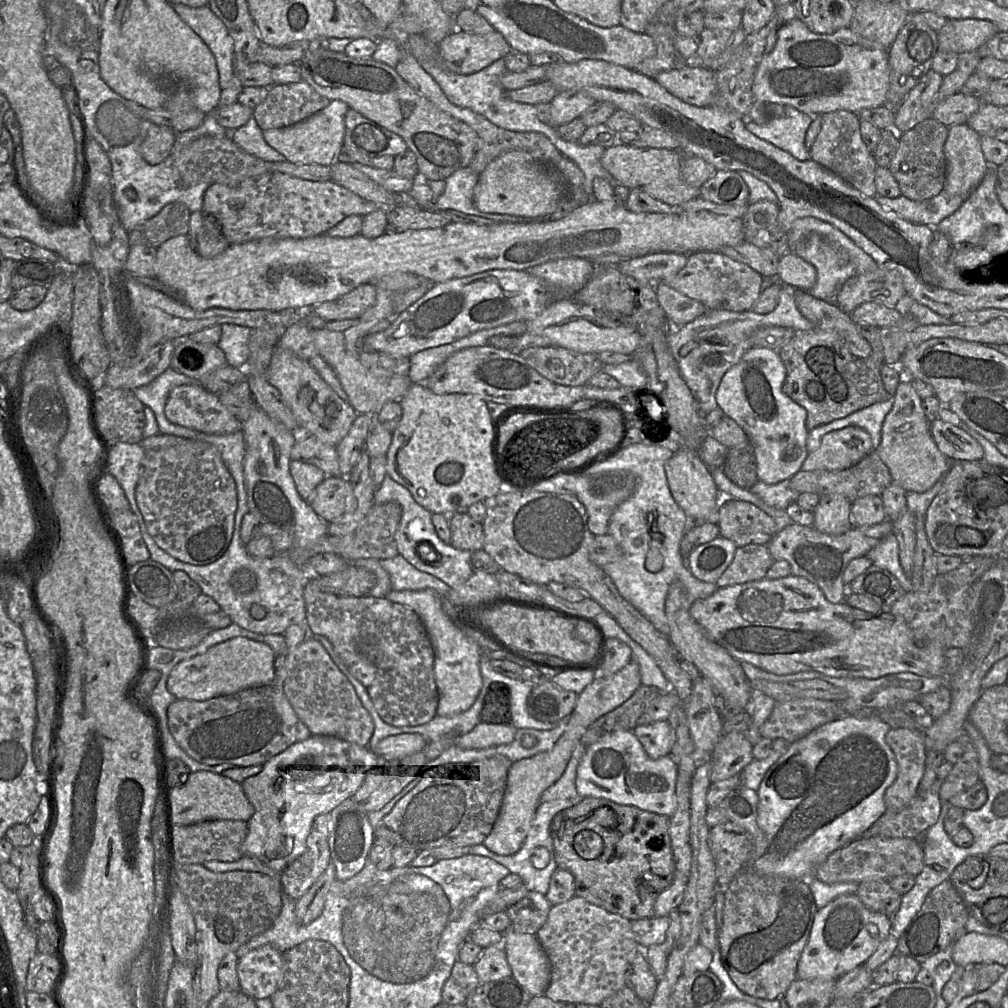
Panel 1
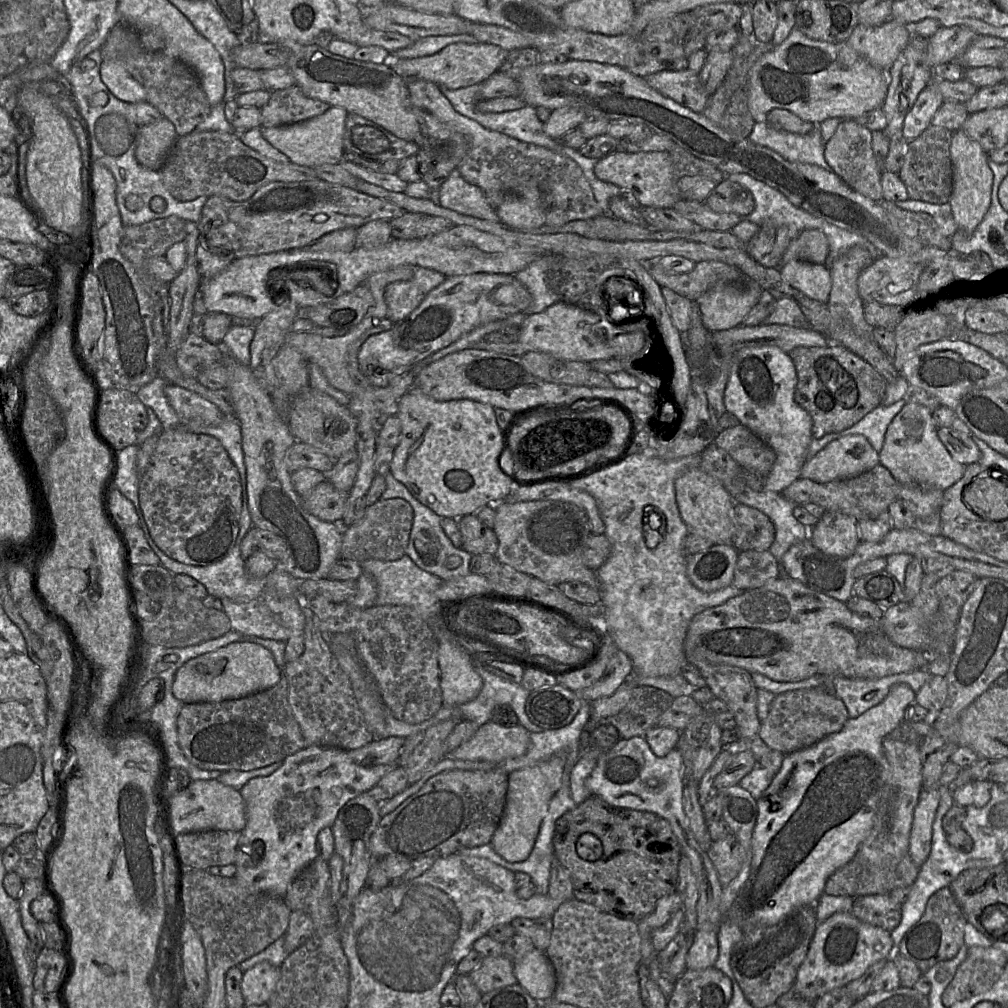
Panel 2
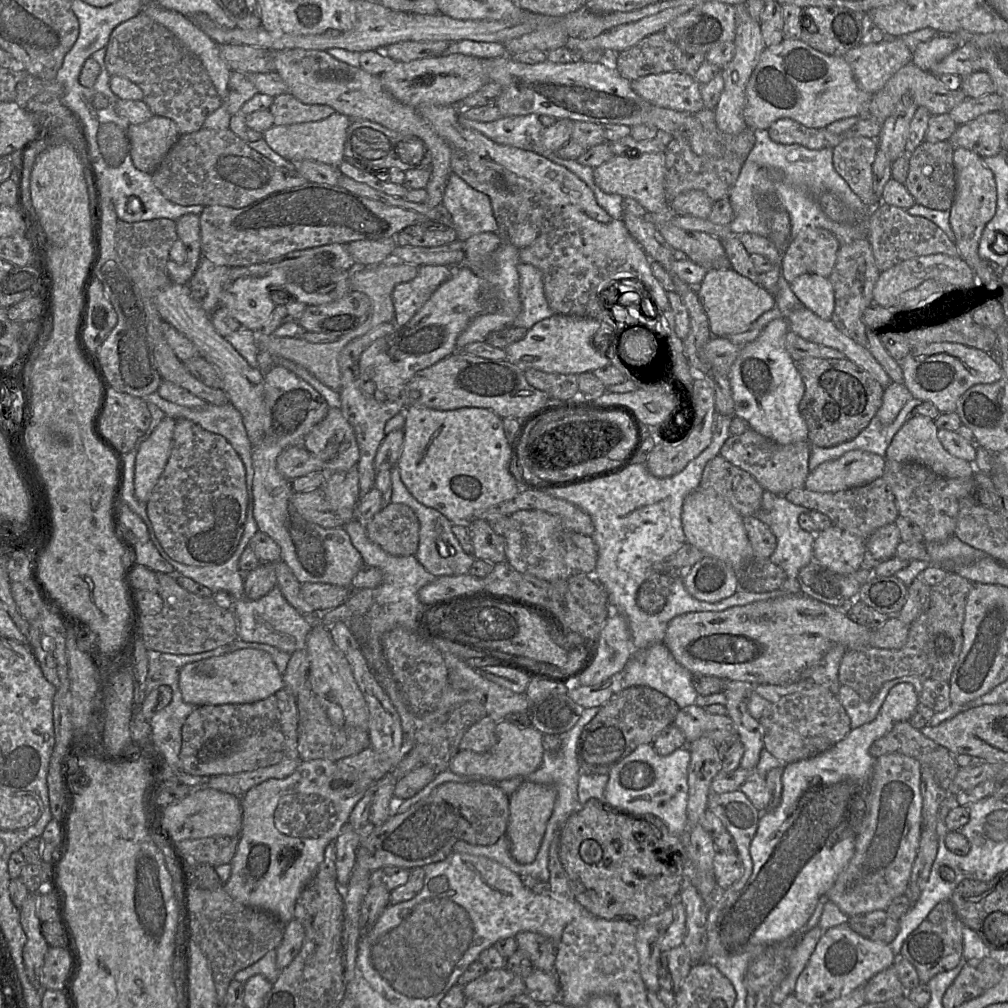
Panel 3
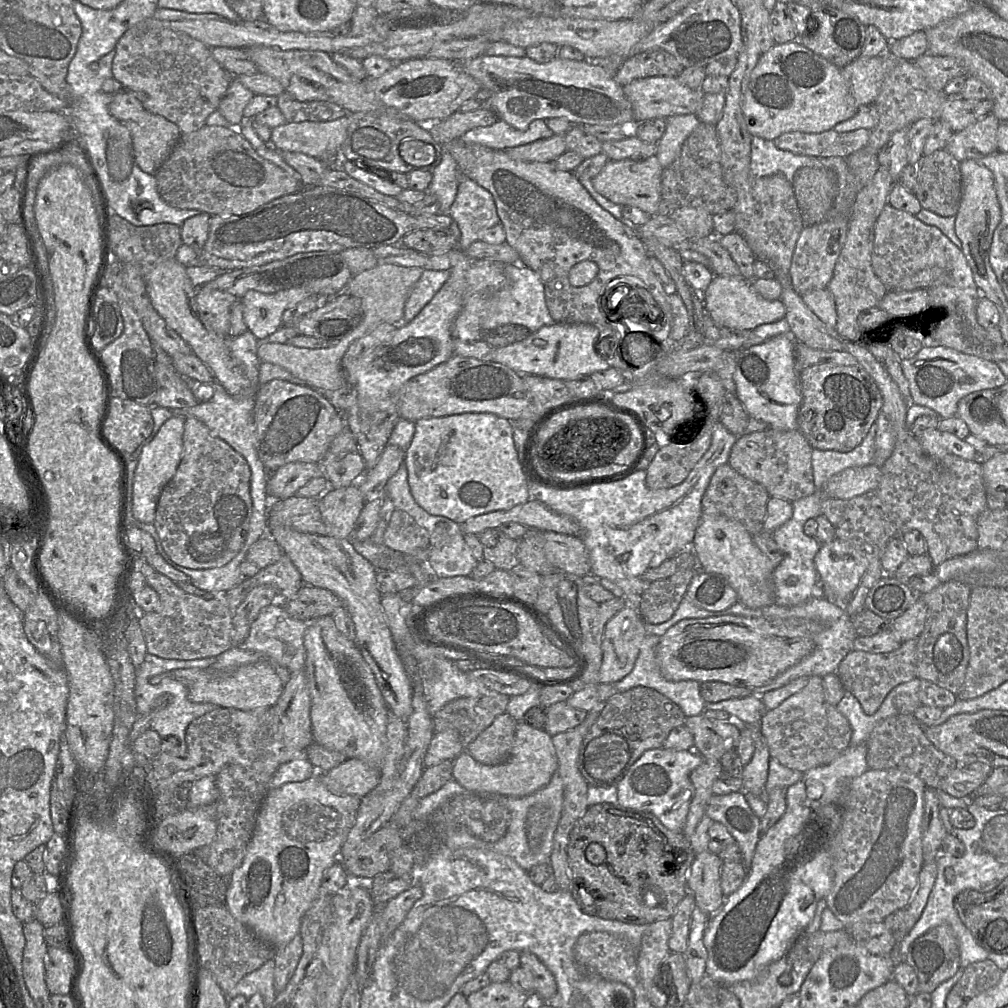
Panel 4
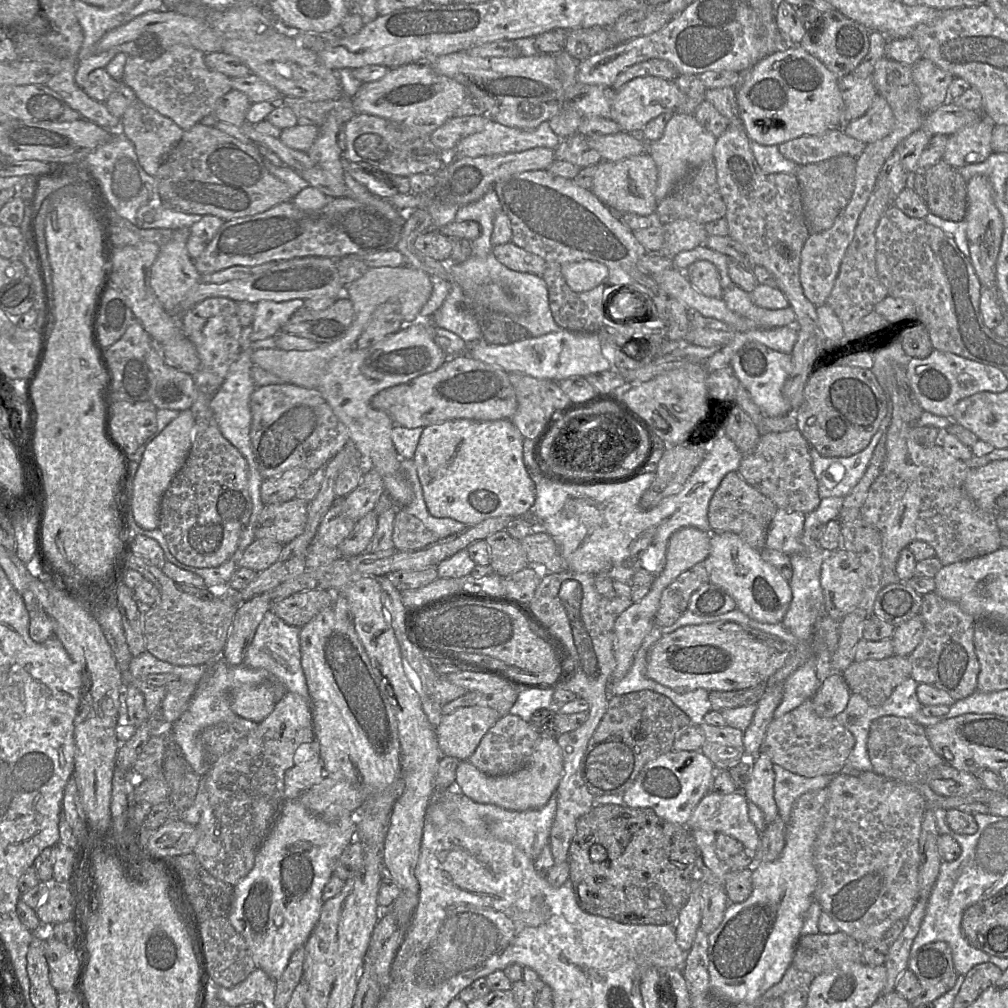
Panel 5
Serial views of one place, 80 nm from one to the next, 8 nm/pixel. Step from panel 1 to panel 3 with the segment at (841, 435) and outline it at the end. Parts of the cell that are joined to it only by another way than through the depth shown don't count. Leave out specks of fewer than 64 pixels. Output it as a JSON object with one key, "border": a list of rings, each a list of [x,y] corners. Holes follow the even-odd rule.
{"border":[[[851,450],[810,471],[805,487],[814,492],[839,492],[864,486],[883,476],[886,459],[880,455]]]}

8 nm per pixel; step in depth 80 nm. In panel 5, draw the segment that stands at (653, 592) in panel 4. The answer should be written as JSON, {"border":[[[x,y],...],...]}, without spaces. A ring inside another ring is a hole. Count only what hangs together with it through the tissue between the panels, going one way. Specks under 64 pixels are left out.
{"border":[[[705,560],[681,573],[661,595],[655,615],[655,627],[669,626],[688,609],[694,591],[710,581]]]}

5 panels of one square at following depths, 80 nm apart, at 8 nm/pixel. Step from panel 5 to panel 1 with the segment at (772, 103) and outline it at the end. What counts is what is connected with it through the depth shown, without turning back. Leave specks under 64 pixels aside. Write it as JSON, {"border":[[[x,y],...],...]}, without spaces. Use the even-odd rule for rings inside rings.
{"border":[[[796,17],[778,31],[775,47],[759,61],[754,73],[752,93],[756,102],[789,105],[816,117],[837,110],[858,114],[863,109],[884,105],[889,84],[888,50],[855,33],[850,26],[832,34],[817,34]]]}

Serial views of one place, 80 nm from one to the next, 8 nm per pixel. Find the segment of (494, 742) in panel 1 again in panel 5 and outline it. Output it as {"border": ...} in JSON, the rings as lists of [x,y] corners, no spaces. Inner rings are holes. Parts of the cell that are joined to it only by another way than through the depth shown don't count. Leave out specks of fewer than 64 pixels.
{"border":[[[541,737],[530,758],[530,762],[515,773],[503,776],[489,776],[471,764],[460,761],[454,783],[462,793],[474,802],[491,804],[510,811],[540,809],[557,791],[563,775],[562,751],[554,737]]]}

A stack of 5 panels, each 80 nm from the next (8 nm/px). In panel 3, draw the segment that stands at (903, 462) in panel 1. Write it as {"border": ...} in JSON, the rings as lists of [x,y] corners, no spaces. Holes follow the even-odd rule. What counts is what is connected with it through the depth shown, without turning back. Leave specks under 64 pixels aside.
{"border":[[[920,414],[912,415],[898,430],[887,448],[885,459],[897,462],[917,462],[937,475],[949,479],[971,477],[975,473],[972,463],[954,457],[945,450],[938,438],[938,428],[934,420]]]}

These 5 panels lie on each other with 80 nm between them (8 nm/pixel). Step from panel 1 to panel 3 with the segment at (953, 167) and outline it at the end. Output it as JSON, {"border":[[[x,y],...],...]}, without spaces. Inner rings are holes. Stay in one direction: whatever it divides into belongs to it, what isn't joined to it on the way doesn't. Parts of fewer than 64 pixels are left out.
{"border":[[[954,148],[953,162],[956,172],[956,190],[953,204],[950,208],[950,225],[956,236],[956,246],[961,257],[973,271],[978,287],[994,291],[998,300],[1004,299],[999,276],[983,260],[979,253],[979,241],[986,224],[993,218],[997,206],[997,190],[992,171],[984,164],[977,153],[965,149]]]}

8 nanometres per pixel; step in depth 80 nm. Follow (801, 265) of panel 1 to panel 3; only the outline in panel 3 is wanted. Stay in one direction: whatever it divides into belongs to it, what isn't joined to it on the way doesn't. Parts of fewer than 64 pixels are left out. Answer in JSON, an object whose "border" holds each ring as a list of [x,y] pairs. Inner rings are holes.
{"border":[[[802,274],[790,283],[797,299],[824,320],[831,320],[835,298],[830,278],[816,274]]]}

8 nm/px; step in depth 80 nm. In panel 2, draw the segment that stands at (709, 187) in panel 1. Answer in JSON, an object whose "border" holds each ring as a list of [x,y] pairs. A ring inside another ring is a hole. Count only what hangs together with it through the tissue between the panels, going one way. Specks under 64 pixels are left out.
{"border":[[[727,176],[718,183],[705,203],[717,213],[735,213],[742,217],[750,214],[754,200],[750,191]]]}

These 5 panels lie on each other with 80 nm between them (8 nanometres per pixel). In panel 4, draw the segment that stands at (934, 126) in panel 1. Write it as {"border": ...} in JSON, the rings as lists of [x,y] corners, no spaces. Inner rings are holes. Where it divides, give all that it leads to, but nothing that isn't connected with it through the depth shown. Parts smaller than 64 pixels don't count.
{"border":[[[946,148],[922,155],[917,162],[915,196],[922,208],[955,217],[962,197],[960,162]]]}

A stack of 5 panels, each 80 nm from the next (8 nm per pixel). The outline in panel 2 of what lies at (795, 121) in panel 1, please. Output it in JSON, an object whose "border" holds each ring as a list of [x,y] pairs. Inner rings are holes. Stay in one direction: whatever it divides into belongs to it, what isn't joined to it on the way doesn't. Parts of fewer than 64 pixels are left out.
{"border":[[[755,122],[749,138],[753,143],[774,150],[790,162],[813,164],[832,171],[824,157],[827,140],[821,137],[818,128],[801,135],[776,130],[767,122]]]}

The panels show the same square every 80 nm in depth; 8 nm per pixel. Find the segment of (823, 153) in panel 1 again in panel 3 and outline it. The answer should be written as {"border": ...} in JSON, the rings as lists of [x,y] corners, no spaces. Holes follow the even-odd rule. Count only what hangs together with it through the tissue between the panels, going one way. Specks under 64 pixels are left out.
{"border":[[[864,136],[844,139],[832,148],[836,171],[868,208],[876,201],[873,190],[873,164],[878,148],[876,139]]]}

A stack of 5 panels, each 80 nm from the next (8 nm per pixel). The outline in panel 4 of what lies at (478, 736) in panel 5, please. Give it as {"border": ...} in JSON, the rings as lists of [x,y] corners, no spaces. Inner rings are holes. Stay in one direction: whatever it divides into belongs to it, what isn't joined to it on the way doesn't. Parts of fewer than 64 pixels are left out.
{"border":[[[456,730],[435,733],[426,750],[423,765],[429,767],[445,760],[456,759],[465,750]]]}

